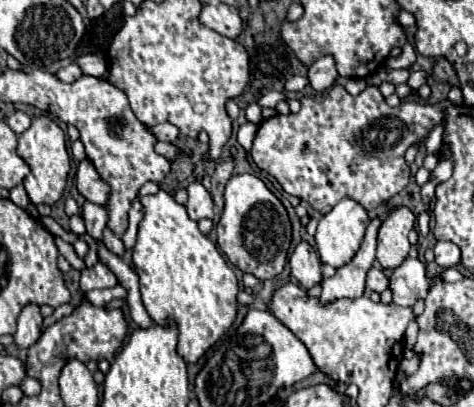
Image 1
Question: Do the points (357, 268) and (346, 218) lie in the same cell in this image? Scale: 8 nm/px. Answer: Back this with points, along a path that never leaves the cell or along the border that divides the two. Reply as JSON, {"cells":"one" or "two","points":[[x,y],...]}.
{"cells":"two","points":[[322,265],[328,264],[335,269],[339,269],[341,266],[348,264],[359,251],[370,221]]}

